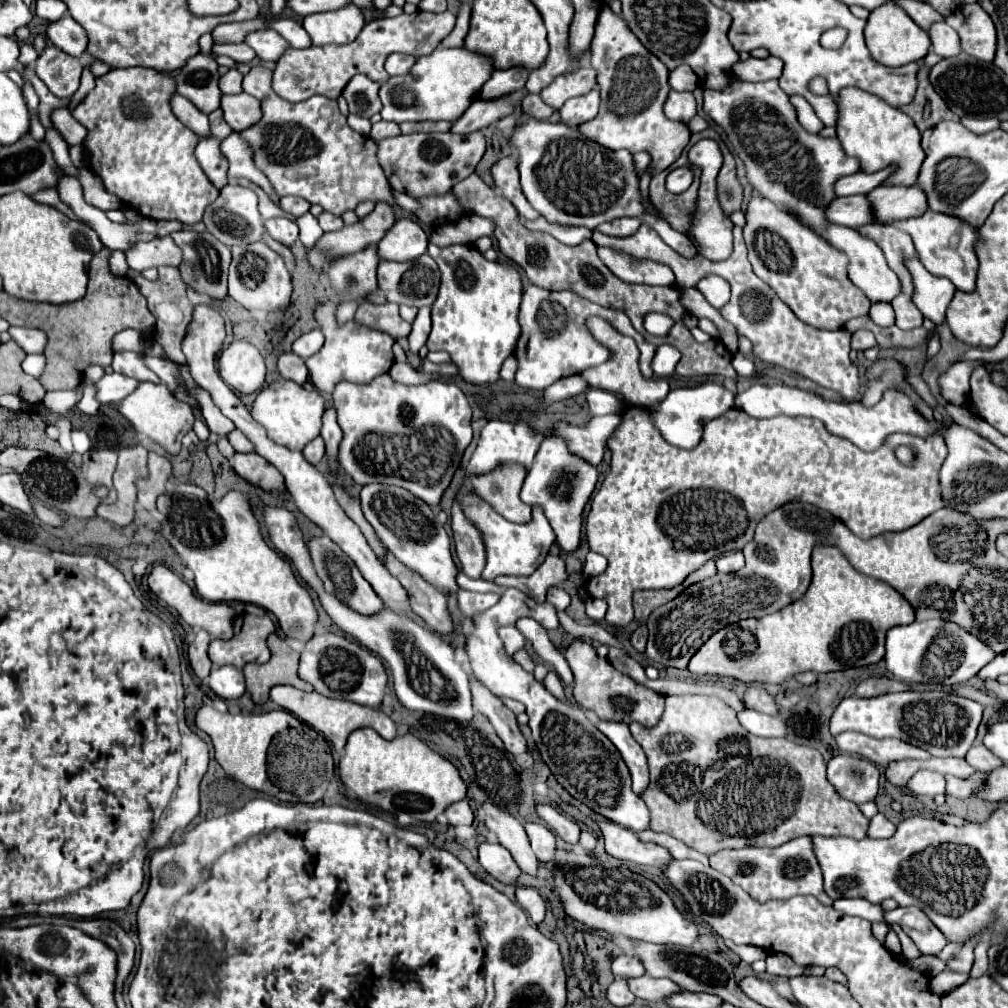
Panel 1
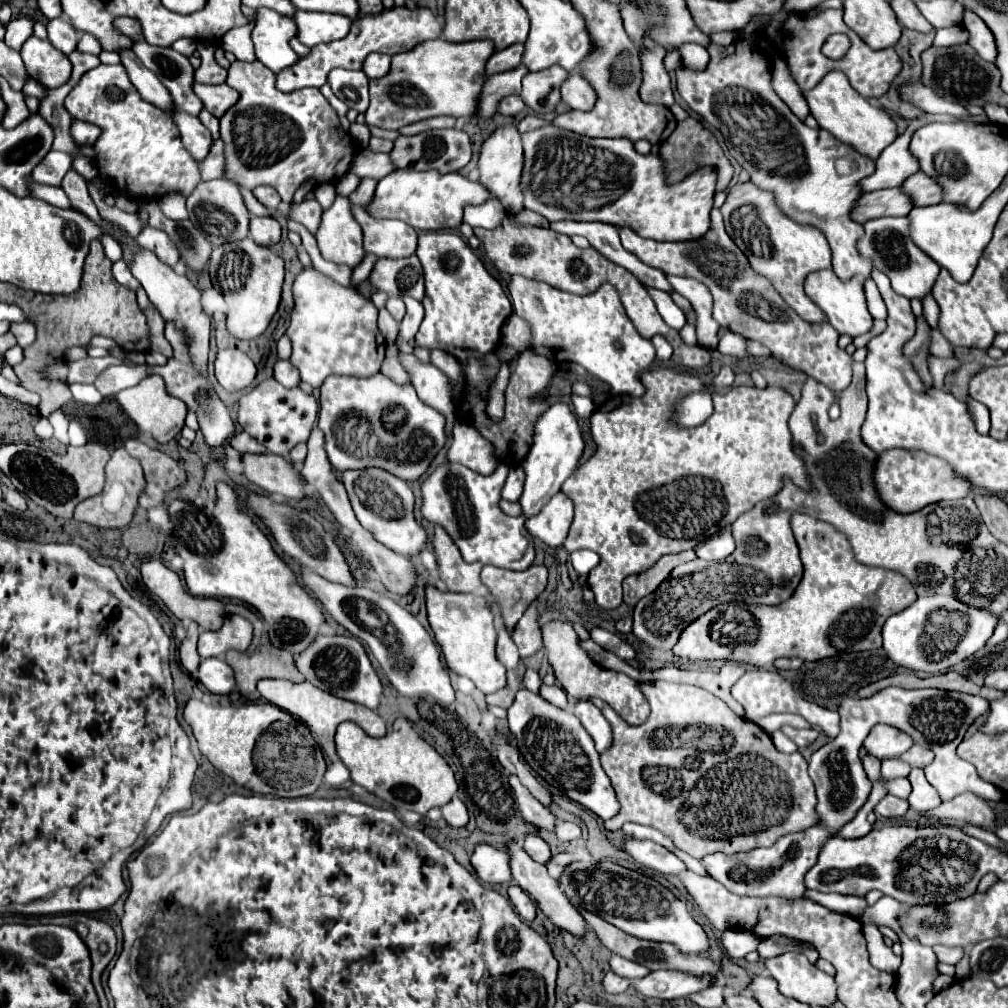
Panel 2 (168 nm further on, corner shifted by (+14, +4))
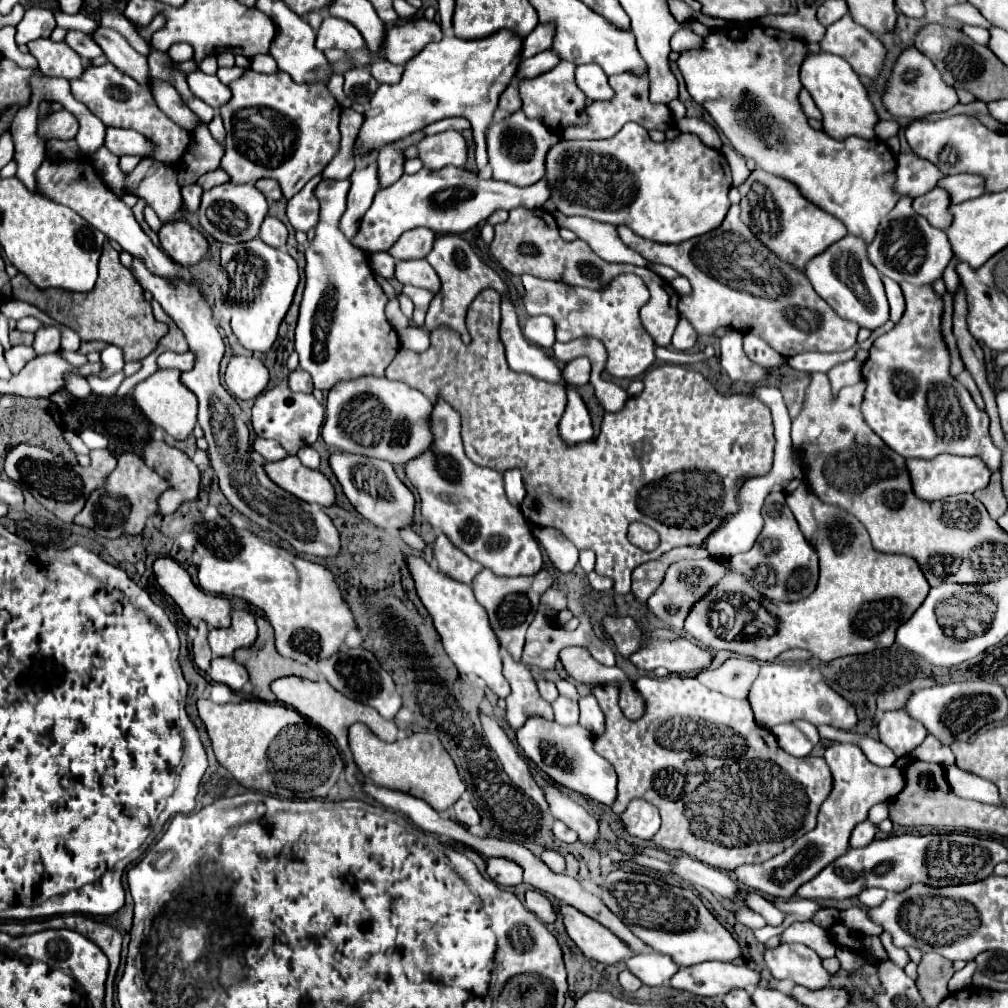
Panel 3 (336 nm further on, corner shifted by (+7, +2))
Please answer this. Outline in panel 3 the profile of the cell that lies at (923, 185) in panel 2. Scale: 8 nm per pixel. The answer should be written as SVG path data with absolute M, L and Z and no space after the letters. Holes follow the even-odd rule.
M952 175L938 181L938 187L948 191L950 203L962 203L974 197L980 197L984 193L984 183L980 177L974 175Z

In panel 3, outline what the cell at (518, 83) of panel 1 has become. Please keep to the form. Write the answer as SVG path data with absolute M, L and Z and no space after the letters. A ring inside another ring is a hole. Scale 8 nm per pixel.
M538 25L530 35L528 39L524 39L522 43L522 53L520 53L520 59L528 59L528 57L534 57L546 49L552 47L552 27L544 27L544 25Z

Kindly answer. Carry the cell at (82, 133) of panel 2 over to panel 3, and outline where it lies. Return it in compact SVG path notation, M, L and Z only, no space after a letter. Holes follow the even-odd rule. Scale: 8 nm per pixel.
M116 127L106 129L104 147L112 151L116 157L122 157L122 155L148 157L152 151L152 145L144 139L144 135L132 129L116 129Z

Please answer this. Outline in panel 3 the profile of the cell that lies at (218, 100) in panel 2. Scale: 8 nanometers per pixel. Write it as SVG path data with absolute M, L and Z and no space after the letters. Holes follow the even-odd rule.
M194 71L188 75L188 85L190 85L190 91L198 99L202 99L204 103L208 103L214 109L220 109L222 105L226 105L232 99L230 87L220 83L220 79L216 75L206 75L202 71Z

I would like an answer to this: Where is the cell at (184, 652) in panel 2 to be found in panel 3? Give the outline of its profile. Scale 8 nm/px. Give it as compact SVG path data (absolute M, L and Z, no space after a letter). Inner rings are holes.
M200 621L198 625L198 635L194 639L194 645L192 645L192 655L194 655L194 663L198 669L202 671L208 671L210 667L210 659L212 659L212 651L208 647L208 625L204 621Z

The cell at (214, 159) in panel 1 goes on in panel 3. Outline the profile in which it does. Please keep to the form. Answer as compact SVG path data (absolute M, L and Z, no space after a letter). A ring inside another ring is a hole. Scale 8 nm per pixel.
M152 81L150 83L150 91L158 103L158 107L174 121L178 123L182 129L186 131L194 131L202 121L198 119L198 115L194 115L192 111L188 111L188 107L182 103L178 91L170 85L170 83L160 83L160 81Z

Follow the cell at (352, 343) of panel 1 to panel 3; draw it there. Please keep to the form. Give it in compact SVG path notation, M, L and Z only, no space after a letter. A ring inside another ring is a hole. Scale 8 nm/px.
M342 179L342 181L322 181L314 191L320 201L320 223L316 225L316 239L306 249L306 267L304 267L306 285L296 325L296 353L300 355L300 369L312 375L314 387L320 391L330 391L338 381L348 381L362 375L384 377L386 367L400 351L398 335L384 315L388 299L382 287L376 283L366 255L358 247L348 243L346 237L338 231L338 219L344 213L348 189L350 179Z

